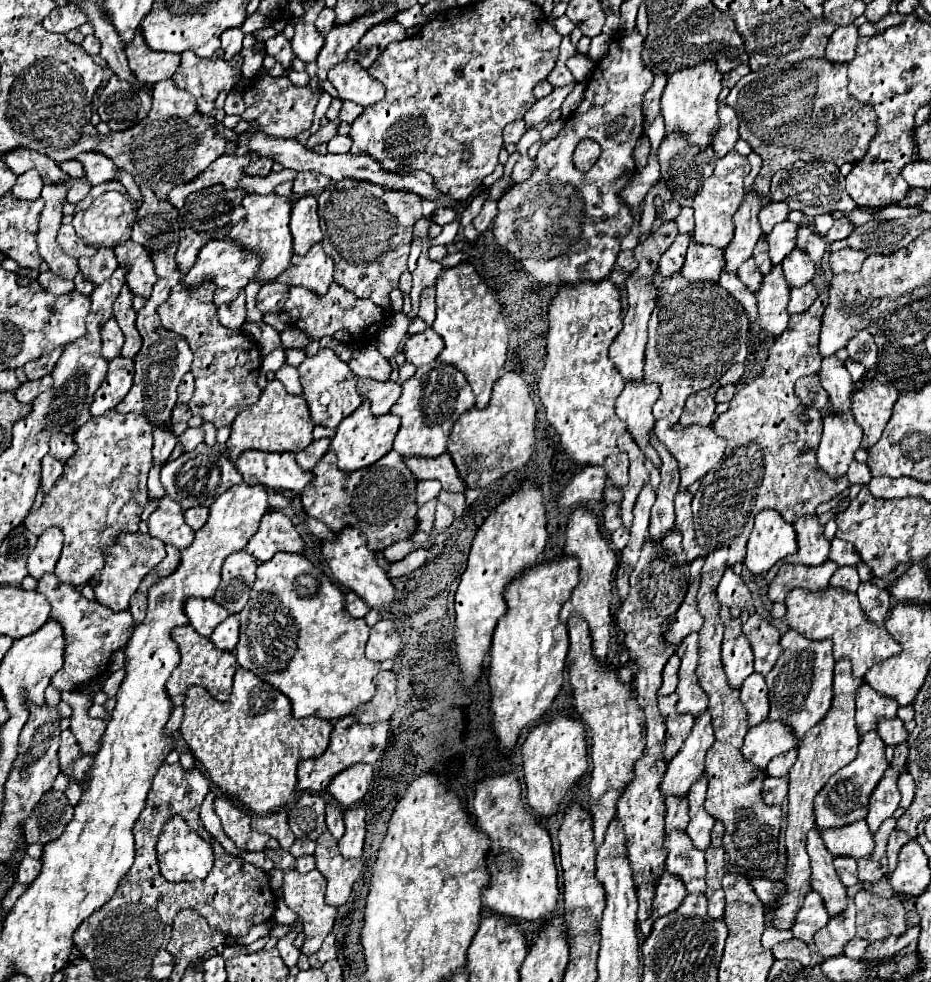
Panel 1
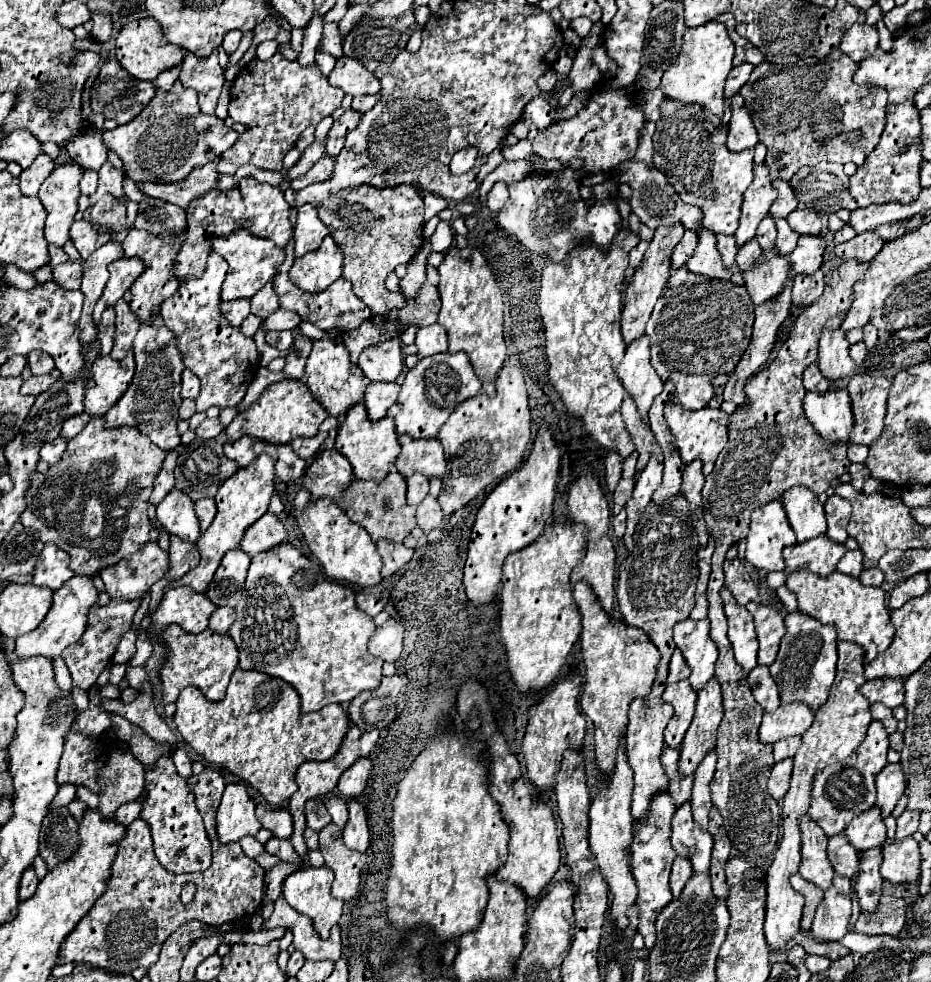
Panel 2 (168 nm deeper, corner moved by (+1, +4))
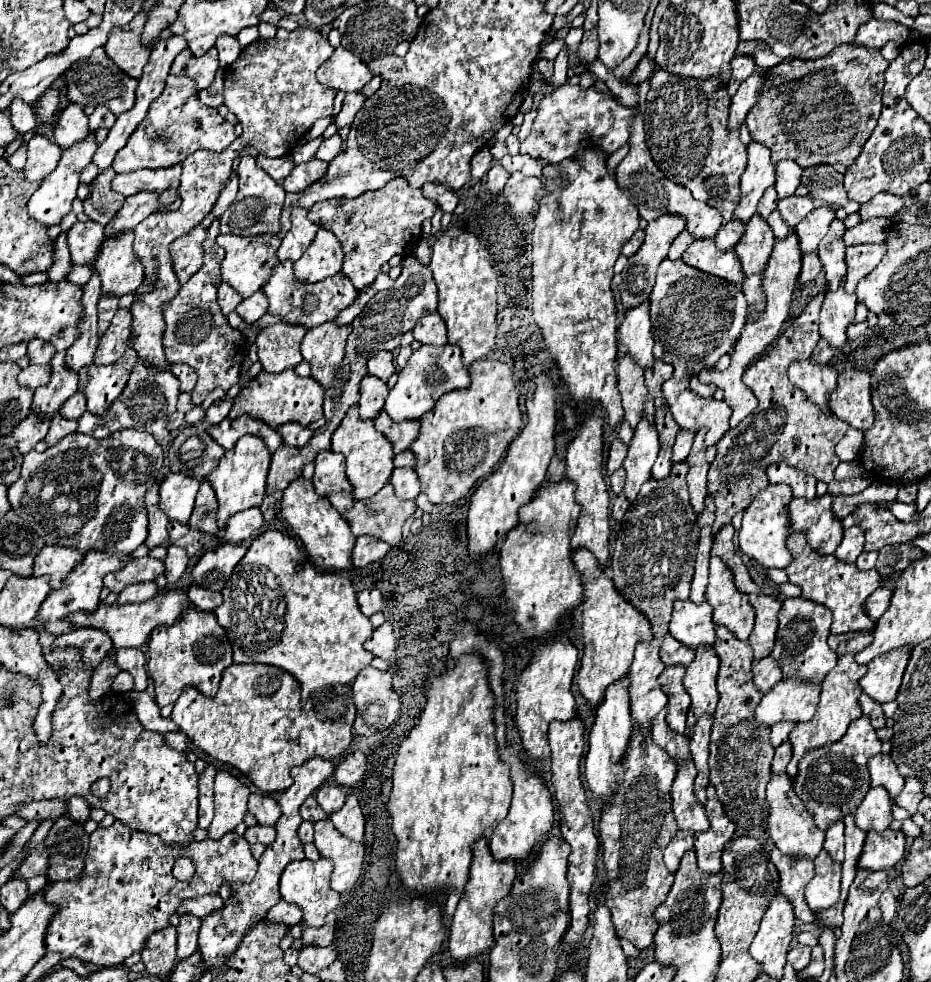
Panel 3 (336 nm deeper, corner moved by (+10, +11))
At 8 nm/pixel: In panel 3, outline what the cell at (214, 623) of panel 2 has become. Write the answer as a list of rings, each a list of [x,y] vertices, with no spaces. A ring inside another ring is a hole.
[[[192,584],[192,588],[188,590],[188,596],[194,602],[194,606],[198,610],[204,610],[204,612],[214,612],[222,604],[222,594],[220,592],[204,590],[204,588],[196,586],[196,584]]]

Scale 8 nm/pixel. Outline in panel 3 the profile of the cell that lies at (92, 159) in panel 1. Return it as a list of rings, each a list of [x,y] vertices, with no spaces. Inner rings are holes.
[[[70,102],[66,106],[66,110],[60,114],[58,124],[54,128],[56,144],[62,150],[66,150],[66,148],[72,148],[76,142],[82,142],[88,134],[90,134],[88,116],[84,114],[84,110],[80,106]]]

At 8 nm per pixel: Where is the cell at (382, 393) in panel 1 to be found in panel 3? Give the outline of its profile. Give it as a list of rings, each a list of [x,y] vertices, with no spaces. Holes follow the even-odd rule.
[[[364,376],[362,378],[362,386],[360,386],[360,418],[368,420],[368,418],[376,418],[376,414],[380,414],[384,400],[388,396],[388,386],[384,380],[376,378],[376,376]]]

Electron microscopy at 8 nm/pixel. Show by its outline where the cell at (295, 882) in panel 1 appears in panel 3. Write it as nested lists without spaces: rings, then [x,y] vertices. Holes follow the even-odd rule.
[[[320,858],[316,862],[312,862],[312,860],[300,860],[300,862],[290,862],[288,868],[284,868],[284,872],[282,872],[282,878],[280,878],[282,900],[300,906],[300,910],[302,910],[304,920],[306,920],[308,926],[320,928],[324,924],[326,914],[332,912],[338,906],[338,902],[340,902],[340,894],[330,888],[332,866],[334,864],[328,858]]]

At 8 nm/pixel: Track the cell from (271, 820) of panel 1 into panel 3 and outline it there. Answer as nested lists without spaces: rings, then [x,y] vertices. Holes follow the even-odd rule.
[[[260,792],[250,794],[248,798],[248,812],[258,820],[262,826],[274,826],[280,818],[280,806],[274,798],[264,796]]]

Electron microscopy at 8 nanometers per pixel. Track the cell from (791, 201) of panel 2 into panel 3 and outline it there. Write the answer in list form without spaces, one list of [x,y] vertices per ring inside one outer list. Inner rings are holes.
[[[780,160],[776,164],[776,192],[780,200],[794,194],[800,184],[800,174],[802,168],[792,160]]]

